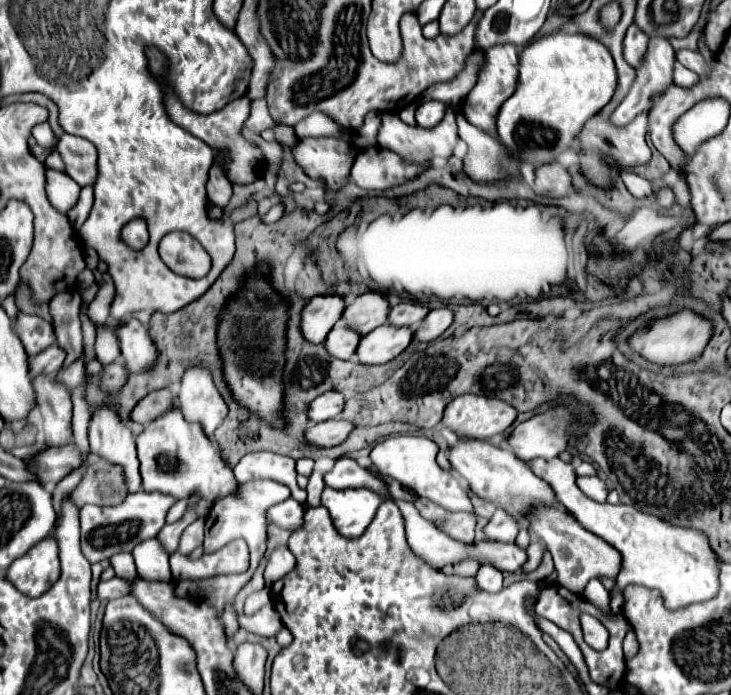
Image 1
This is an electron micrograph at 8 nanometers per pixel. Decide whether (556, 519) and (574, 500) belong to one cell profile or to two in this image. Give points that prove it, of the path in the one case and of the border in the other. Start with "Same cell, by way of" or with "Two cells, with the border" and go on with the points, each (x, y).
Two cells, with the border (561, 507), (566, 512), (569, 512), (577, 520), (577, 523), (581, 524), (583, 529), (594, 533), (609, 544)

